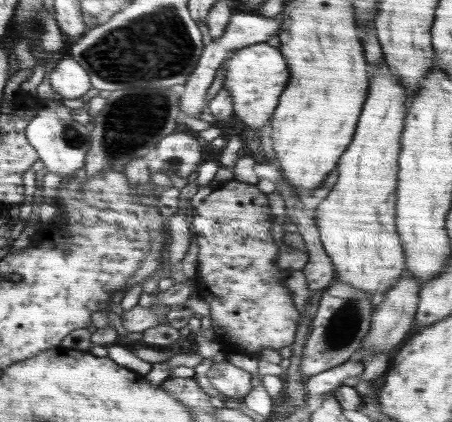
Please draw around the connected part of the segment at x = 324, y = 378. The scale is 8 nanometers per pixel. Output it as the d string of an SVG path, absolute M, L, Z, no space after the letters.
M347 361L339 366L325 370L310 376L307 382L304 382L304 386L307 394L309 395L321 395L327 391L334 391L337 387L344 384L344 380L349 377L357 376L360 378L365 366L360 361L351 362Z

